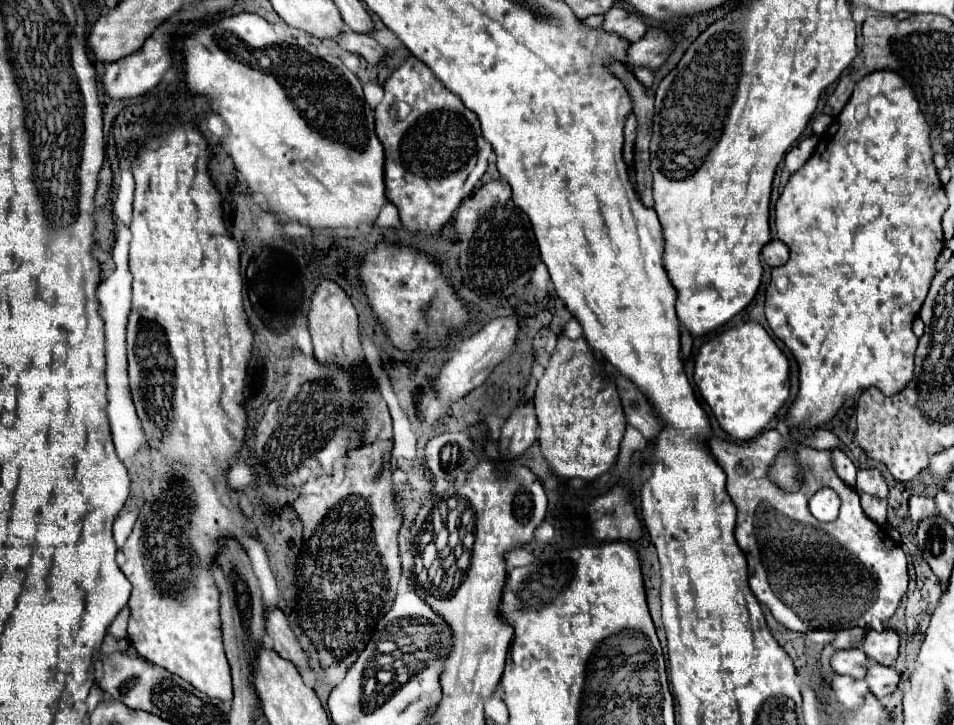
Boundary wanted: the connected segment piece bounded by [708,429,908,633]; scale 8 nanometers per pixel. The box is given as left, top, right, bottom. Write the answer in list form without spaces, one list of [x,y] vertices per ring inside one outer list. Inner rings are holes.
[[[764,429],[760,435],[756,435],[754,439],[746,441],[746,443],[738,443],[738,441],[726,441],[726,439],[720,439],[720,437],[710,437],[708,441],[710,445],[710,451],[712,455],[716,457],[718,465],[726,471],[728,475],[728,483],[726,483],[726,489],[728,489],[728,495],[734,499],[734,505],[738,509],[738,521],[736,521],[736,541],[738,545],[742,547],[746,559],[748,559],[748,571],[750,571],[750,589],[752,593],[756,595],[756,599],[764,605],[768,605],[768,609],[772,611],[774,619],[778,623],[782,623],[786,629],[790,631],[810,631],[810,629],[832,629],[832,631],[838,631],[838,629],[850,629],[850,627],[870,627],[872,619],[880,619],[880,621],[888,621],[896,609],[898,609],[898,603],[900,599],[906,595],[906,589],[908,589],[908,561],[906,561],[906,555],[902,551],[902,547],[898,543],[894,543],[888,535],[888,531],[884,527],[880,527],[878,523],[874,523],[860,507],[860,495],[856,493],[856,489],[852,487],[846,487],[846,483],[842,483],[842,479],[838,479],[838,475],[834,475],[834,467],[830,463],[830,451],[816,451],[808,445],[794,445],[792,441],[788,441],[786,437],[782,437],[776,429]],[[782,451],[792,451],[794,453],[794,459],[796,459],[796,465],[800,469],[800,485],[798,485],[798,491],[784,491],[784,489],[778,489],[774,479],[770,479],[768,471],[776,459],[776,455],[780,455]],[[824,487],[830,487],[838,493],[840,501],[842,501],[842,507],[840,507],[840,515],[836,521],[832,523],[822,523],[818,521],[810,511],[808,511],[808,499],[818,491],[818,489],[824,489]]]

